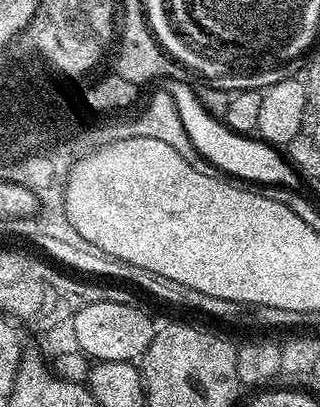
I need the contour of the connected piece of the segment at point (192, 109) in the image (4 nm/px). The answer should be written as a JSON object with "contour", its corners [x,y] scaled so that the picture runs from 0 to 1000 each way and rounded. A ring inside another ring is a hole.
{"contour":[[[522,197],[503,214],[534,233],[534,243],[556,265],[559,292],[609,354],[613,369],[669,405],[675,418],[703,420],[719,437],[825,459],[872,455],[891,462],[931,462],[941,442],[903,391],[863,359],[844,356],[819,342],[722,322],[694,295],[678,295],[641,268],[622,248],[609,216],[594,201],[566,197]],[[878,376],[878,378],[872,378]],[[697,418],[697,420],[691,420]],[[784,445],[784,447],[778,447]]]}

